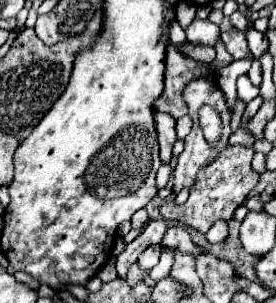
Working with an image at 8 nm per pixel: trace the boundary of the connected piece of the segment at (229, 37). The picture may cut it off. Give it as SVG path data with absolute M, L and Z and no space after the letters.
M237 29L225 31L225 33L223 33L223 43L225 43L227 51L231 53L234 60L243 59L243 57L251 55L243 31L237 31Z

